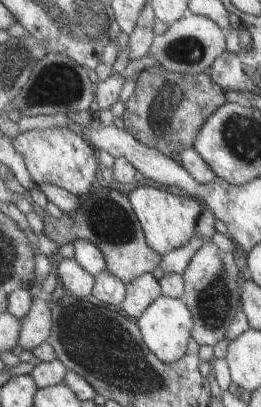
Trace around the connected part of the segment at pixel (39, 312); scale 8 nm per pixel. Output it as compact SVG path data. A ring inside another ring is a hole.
M34 298L20 323L16 344L21 348L29 350L47 341L52 327L52 316L46 300Z

